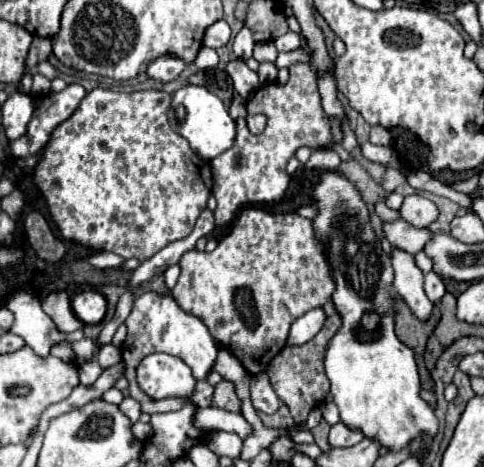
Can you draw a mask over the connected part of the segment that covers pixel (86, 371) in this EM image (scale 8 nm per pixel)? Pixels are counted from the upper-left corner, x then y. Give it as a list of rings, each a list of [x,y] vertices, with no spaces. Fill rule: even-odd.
[[[95,360],[85,362],[85,364],[79,368],[81,384],[93,384],[93,380],[97,380],[99,374],[101,374],[101,366],[99,366]]]

